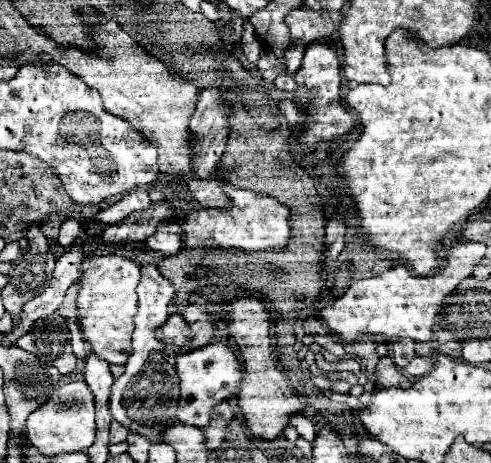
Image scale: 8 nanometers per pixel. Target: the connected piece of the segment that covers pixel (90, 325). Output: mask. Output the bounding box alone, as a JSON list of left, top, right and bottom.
[78,256,140,364]

